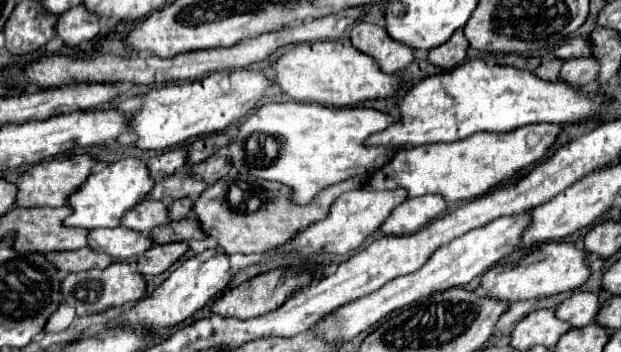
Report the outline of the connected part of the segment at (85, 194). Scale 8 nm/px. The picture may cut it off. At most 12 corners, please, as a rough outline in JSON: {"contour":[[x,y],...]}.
{"contour":[[124,158],[68,196],[68,228],[116,228],[154,180]]}

